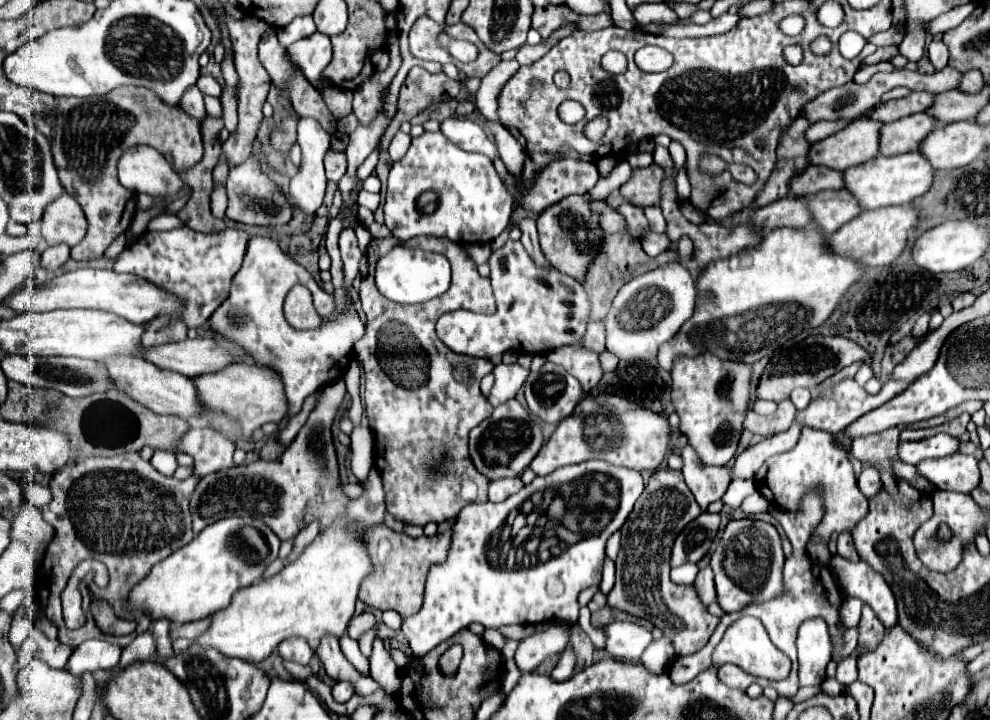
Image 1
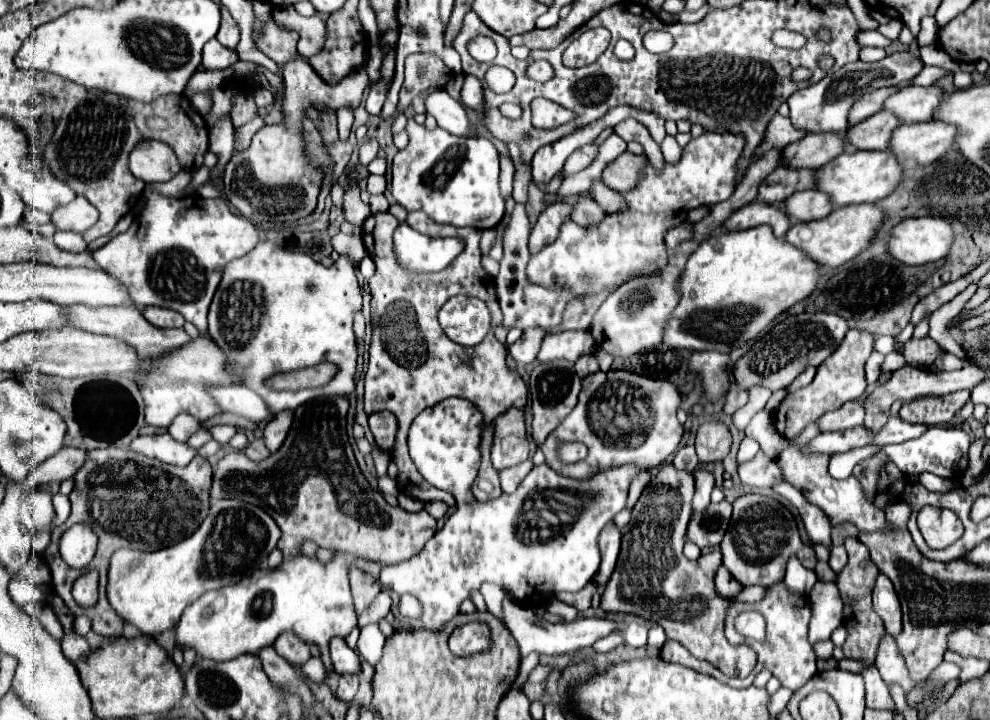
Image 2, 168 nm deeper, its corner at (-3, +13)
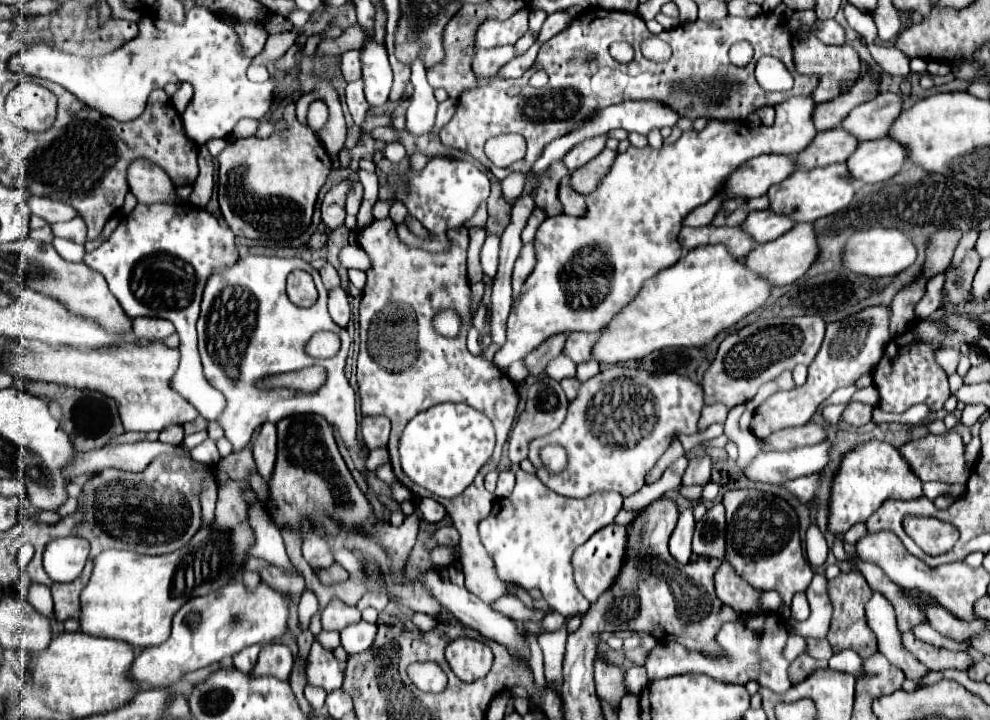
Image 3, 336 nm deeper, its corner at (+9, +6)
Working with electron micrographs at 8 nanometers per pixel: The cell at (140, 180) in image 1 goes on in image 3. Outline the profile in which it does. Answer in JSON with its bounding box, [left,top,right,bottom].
[128,159,176,205]

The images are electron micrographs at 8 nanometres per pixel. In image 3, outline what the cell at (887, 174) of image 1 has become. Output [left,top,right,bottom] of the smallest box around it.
[768,163,856,223]

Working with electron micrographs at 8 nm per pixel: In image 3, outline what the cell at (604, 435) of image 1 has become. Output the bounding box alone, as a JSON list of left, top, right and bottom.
[528,367,702,499]

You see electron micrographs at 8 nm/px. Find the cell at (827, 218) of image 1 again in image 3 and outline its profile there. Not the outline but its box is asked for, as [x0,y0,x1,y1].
[742,209,794,243]

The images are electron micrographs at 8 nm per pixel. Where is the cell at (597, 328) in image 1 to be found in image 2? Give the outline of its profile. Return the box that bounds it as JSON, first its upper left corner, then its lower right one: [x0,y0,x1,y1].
[538,330,596,362]

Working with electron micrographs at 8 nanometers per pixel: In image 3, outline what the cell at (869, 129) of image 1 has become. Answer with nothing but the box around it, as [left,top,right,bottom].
[724,155,796,197]

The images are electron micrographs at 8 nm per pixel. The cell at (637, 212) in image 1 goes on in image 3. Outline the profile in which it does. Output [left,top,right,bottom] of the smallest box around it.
[558,175,586,217]

